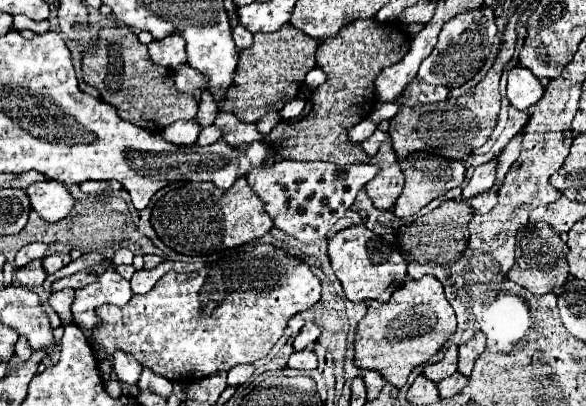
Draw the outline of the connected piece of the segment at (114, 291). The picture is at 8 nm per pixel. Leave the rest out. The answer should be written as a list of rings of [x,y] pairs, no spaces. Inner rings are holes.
[[[108,268],[104,274],[98,276],[96,282],[76,290],[76,300],[72,306],[74,324],[80,330],[94,330],[102,324],[96,316],[96,308],[102,304],[128,304],[132,298],[130,282],[124,280],[116,268]]]

